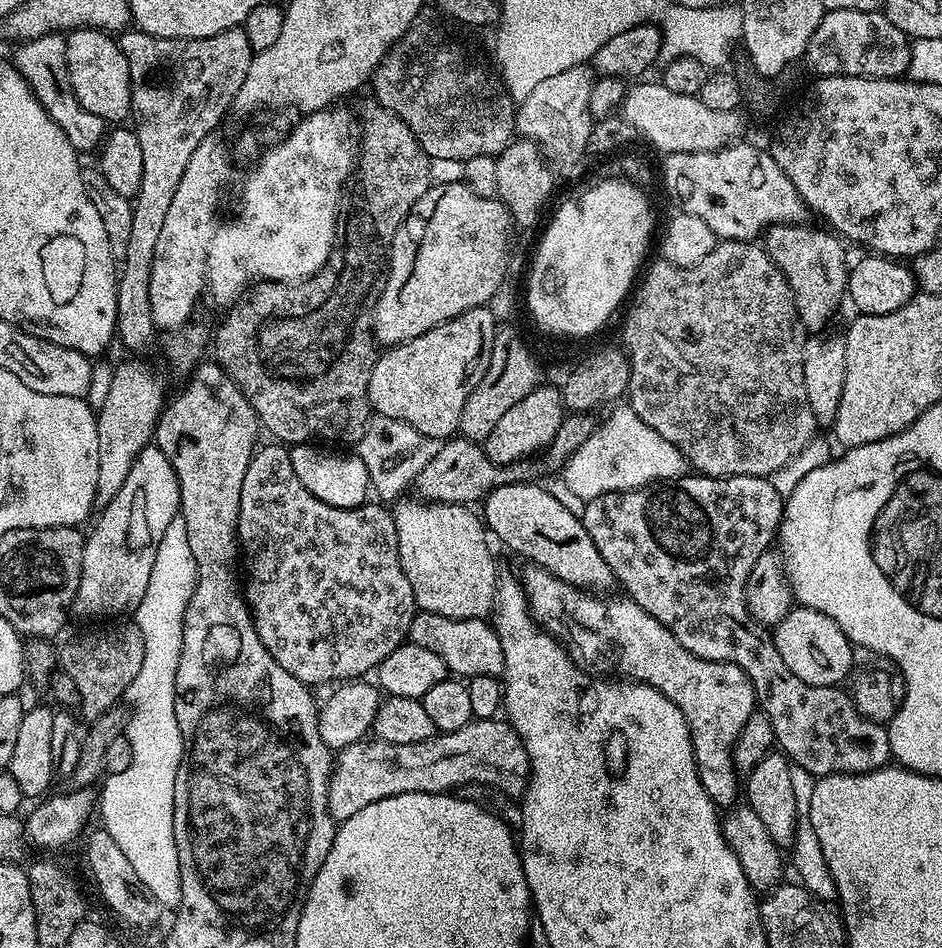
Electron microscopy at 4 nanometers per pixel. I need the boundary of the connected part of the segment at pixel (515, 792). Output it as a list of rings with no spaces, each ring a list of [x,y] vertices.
[[[473,718],[466,726],[462,726],[462,730],[442,732],[426,742],[387,744],[375,738],[365,738],[335,753],[332,780],[328,783],[328,813],[332,815],[333,820],[339,822],[350,818],[350,814],[358,814],[358,810],[370,806],[370,802],[378,802],[382,798],[411,792],[451,793],[453,790],[460,790],[463,784],[489,784],[505,797],[520,798],[528,787],[529,775],[528,755],[524,743],[504,718]]]

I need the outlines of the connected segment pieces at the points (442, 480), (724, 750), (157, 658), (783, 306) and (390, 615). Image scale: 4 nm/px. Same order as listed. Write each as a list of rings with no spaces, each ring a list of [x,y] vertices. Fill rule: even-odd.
[[[449,438],[441,443],[438,454],[418,474],[414,482],[417,497],[437,504],[467,504],[483,501],[493,488],[503,484],[523,484],[537,479],[540,472],[539,459],[518,460],[515,464],[496,464],[488,457],[477,441]]]
[[[535,566],[525,570],[522,587],[533,620],[568,649],[579,668],[589,674],[619,673],[629,681],[648,684],[682,710],[682,718],[690,726],[698,778],[702,778],[702,786],[706,786],[706,794],[710,794],[717,809],[731,809],[737,803],[736,795],[742,792],[741,781],[736,781],[732,751],[738,734],[742,734],[742,728],[758,708],[748,675],[733,664],[690,654],[662,622],[646,614],[627,595],[593,594]]]
[[[170,523],[166,526],[166,534],[162,534],[158,542],[154,570],[150,570],[150,583],[144,587],[142,602],[137,604],[134,613],[134,623],[145,642],[142,666],[123,694],[130,713],[126,720],[126,735],[130,750],[134,750],[134,758],[128,769],[122,770],[122,774],[108,776],[104,789],[101,787],[98,792],[98,816],[104,819],[103,831],[108,832],[114,842],[118,842],[122,854],[126,854],[130,866],[134,866],[134,871],[138,873],[141,884],[162,906],[179,905],[182,898],[178,850],[174,846],[174,778],[184,761],[184,743],[182,730],[178,730],[178,714],[174,714],[174,682],[178,674],[178,658],[182,654],[184,615],[195,585],[196,563],[194,554],[190,554],[186,530],[179,523]]]
[[[720,240],[714,250],[710,250],[710,254],[706,254],[706,258],[702,258],[702,262],[698,262],[689,268],[679,268],[673,264],[669,264],[667,260],[657,259],[657,264],[649,263],[646,271],[643,273],[642,279],[639,281],[638,287],[635,289],[634,295],[631,297],[632,309],[628,312],[628,317],[624,320],[624,342],[623,347],[629,360],[630,378],[628,391],[626,393],[627,407],[634,410],[634,414],[638,414],[638,418],[642,418],[642,422],[646,422],[646,426],[650,426],[654,430],[658,430],[658,434],[662,434],[662,438],[666,438],[666,442],[670,442],[674,446],[678,446],[678,450],[688,461],[689,465],[699,475],[702,476],[767,476],[771,477],[773,472],[777,472],[782,466],[790,464],[795,456],[800,455],[802,449],[811,442],[817,435],[818,425],[814,418],[814,410],[810,410],[808,399],[806,398],[806,382],[804,381],[804,345],[806,343],[806,329],[802,321],[798,318],[798,310],[794,306],[794,294],[788,285],[788,279],[782,274],[782,270],[778,270],[776,263],[768,257],[768,253],[764,251],[759,243],[749,242],[747,240]]]
[[[279,442],[268,443],[272,444],[266,445],[265,448],[264,445],[257,447],[250,458],[250,466],[246,466],[246,478],[242,478],[242,498],[238,506],[238,522],[236,523],[236,538],[239,551],[242,553],[242,572],[246,577],[242,584],[242,591],[245,600],[248,601],[248,610],[252,613],[254,626],[258,630],[258,638],[262,638],[262,646],[270,650],[274,662],[278,662],[282,670],[294,674],[294,678],[298,678],[303,684],[315,686],[315,684],[329,683],[328,685],[331,685],[333,682],[347,682],[363,677],[379,668],[382,661],[399,644],[408,640],[412,619],[418,611],[414,590],[410,586],[410,578],[406,578],[406,570],[402,570],[402,562],[398,554],[398,534],[392,513],[380,502],[365,502],[356,508],[339,508],[322,502],[322,498],[314,498],[314,494],[310,494],[310,490],[302,486],[298,474],[294,474],[291,451]]]

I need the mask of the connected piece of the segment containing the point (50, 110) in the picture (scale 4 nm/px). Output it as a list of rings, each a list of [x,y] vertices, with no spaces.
[[[50,32],[40,38],[26,40],[15,45],[14,63],[22,74],[24,83],[30,86],[33,97],[50,118],[54,118],[57,129],[77,153],[95,153],[104,143],[106,122],[92,114],[78,102],[74,86],[70,82],[70,70],[66,66],[66,39],[61,33]]]

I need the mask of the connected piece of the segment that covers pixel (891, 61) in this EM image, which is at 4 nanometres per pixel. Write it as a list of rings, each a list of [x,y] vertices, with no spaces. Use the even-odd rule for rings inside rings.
[[[834,10],[825,11],[822,22],[818,22],[818,30],[808,43],[806,61],[821,76],[871,76],[873,80],[895,80],[903,77],[908,70],[908,63],[912,57],[910,38],[898,30],[887,18],[883,11],[863,12],[862,10]]]

